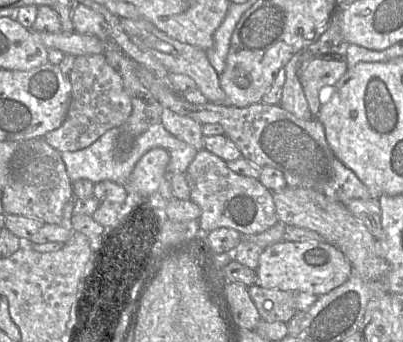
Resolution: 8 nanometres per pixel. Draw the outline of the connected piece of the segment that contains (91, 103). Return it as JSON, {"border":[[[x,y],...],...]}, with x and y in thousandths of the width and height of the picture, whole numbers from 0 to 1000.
{"border":[[[258,158],[189,164],[171,231],[179,278],[161,354],[109,398],[114,415],[146,444],[221,430],[268,380],[300,368],[328,327],[325,292],[303,228],[266,184]]]}

